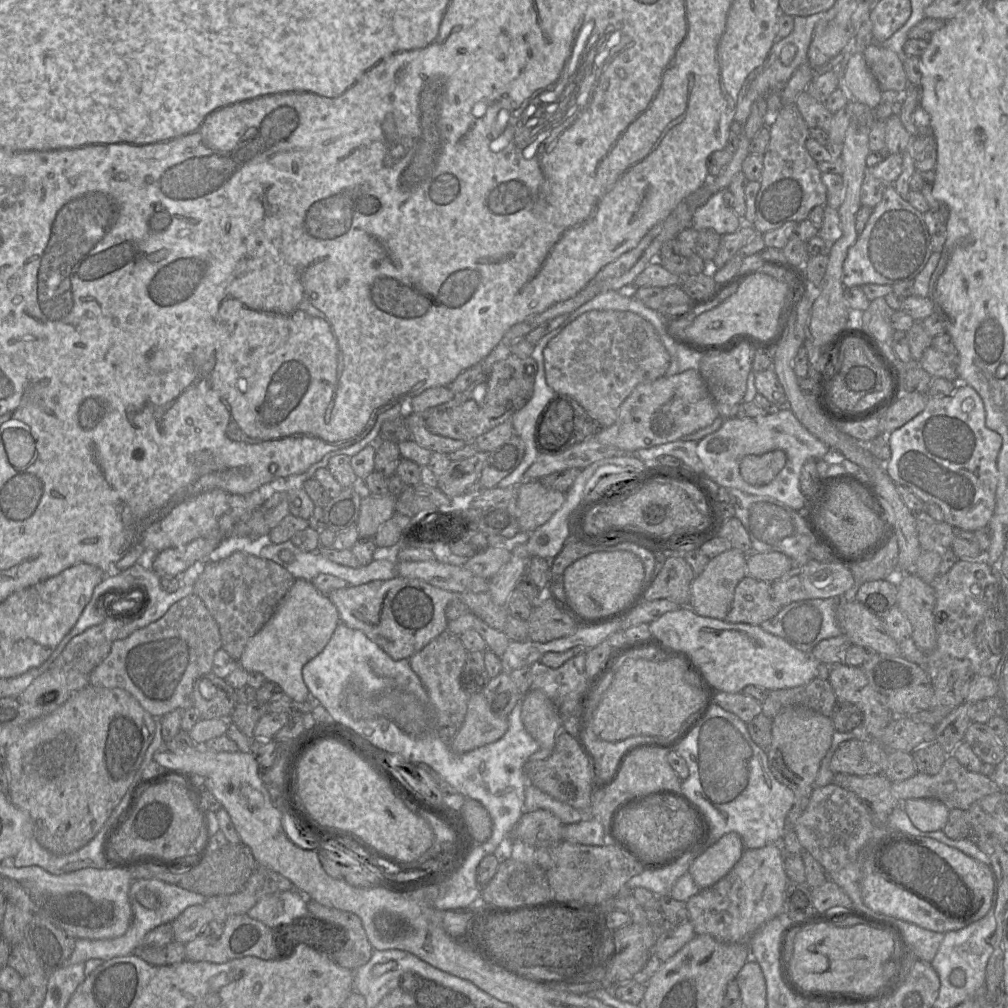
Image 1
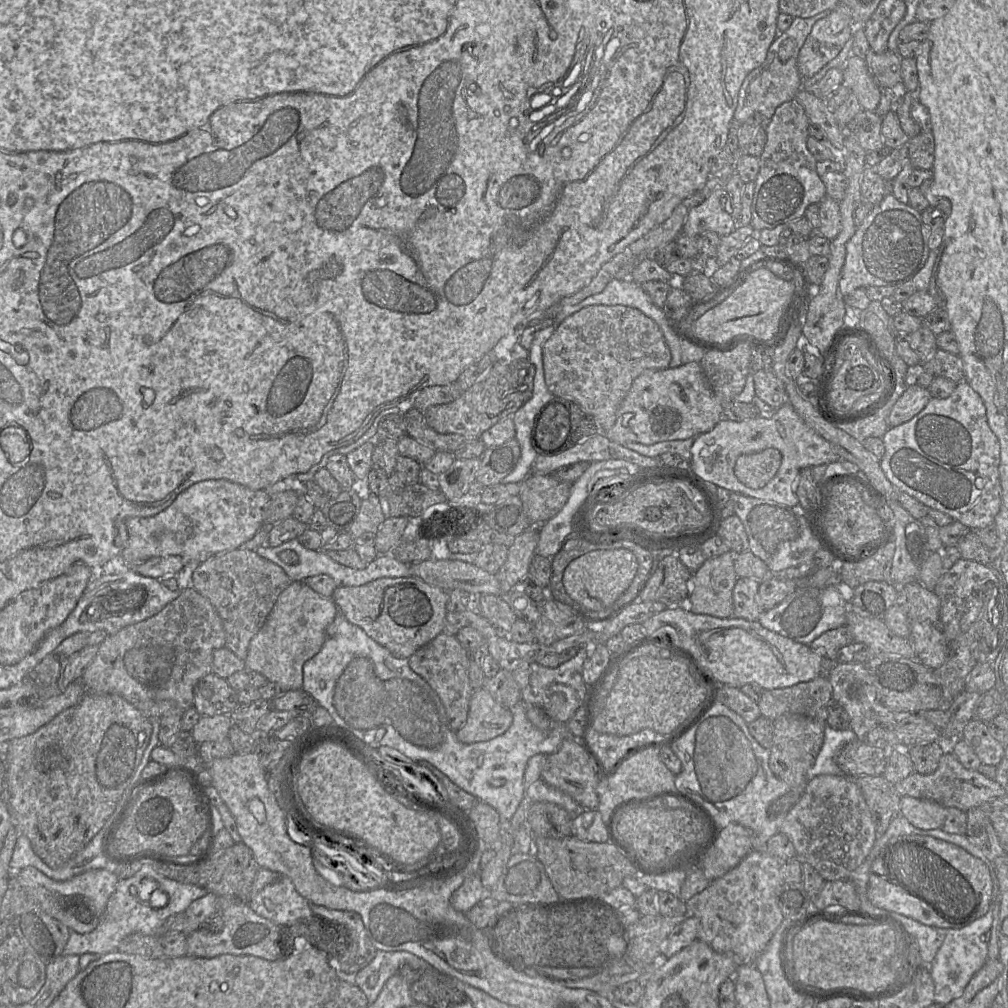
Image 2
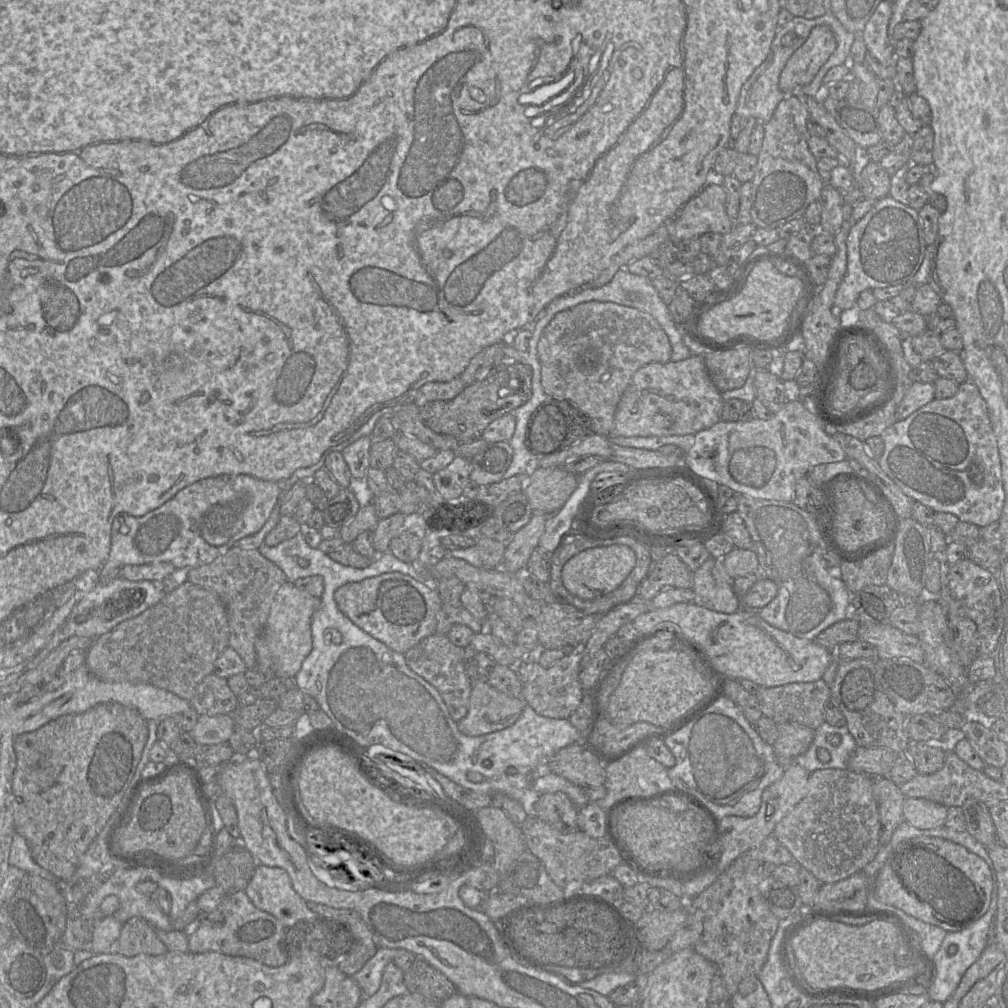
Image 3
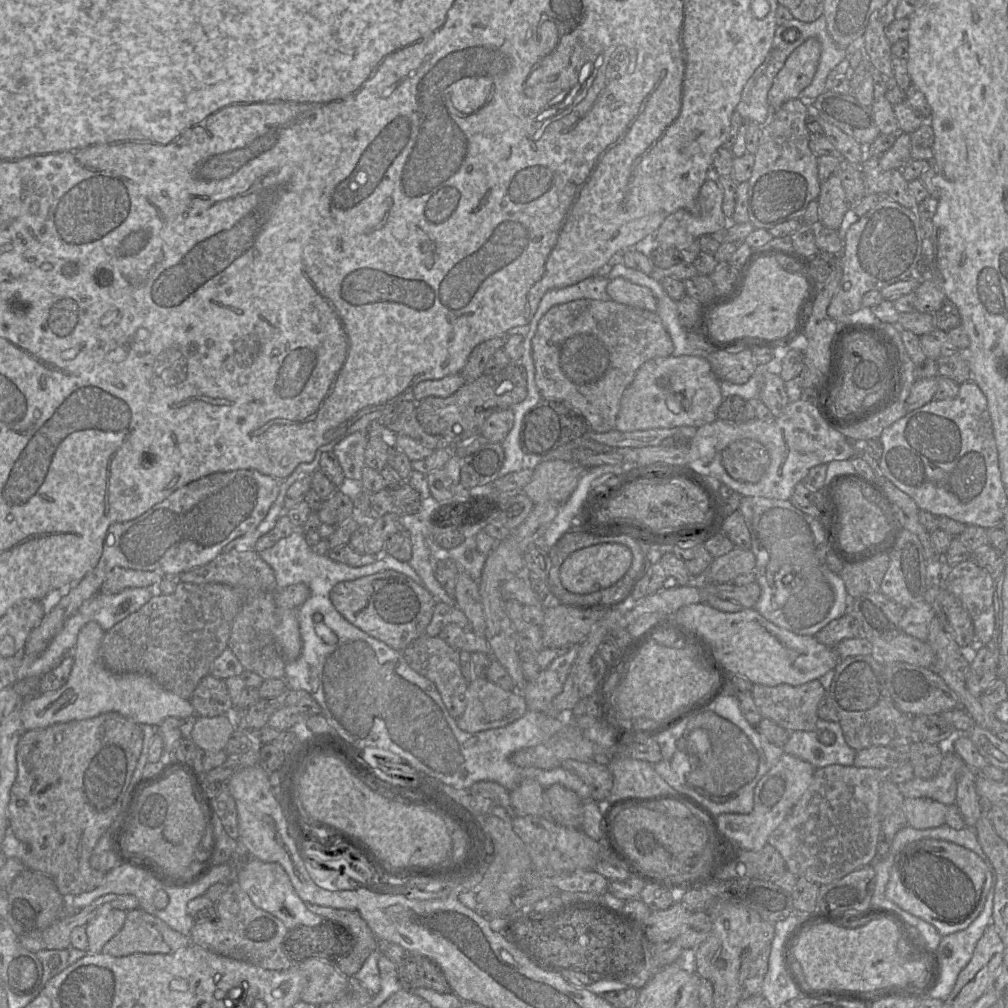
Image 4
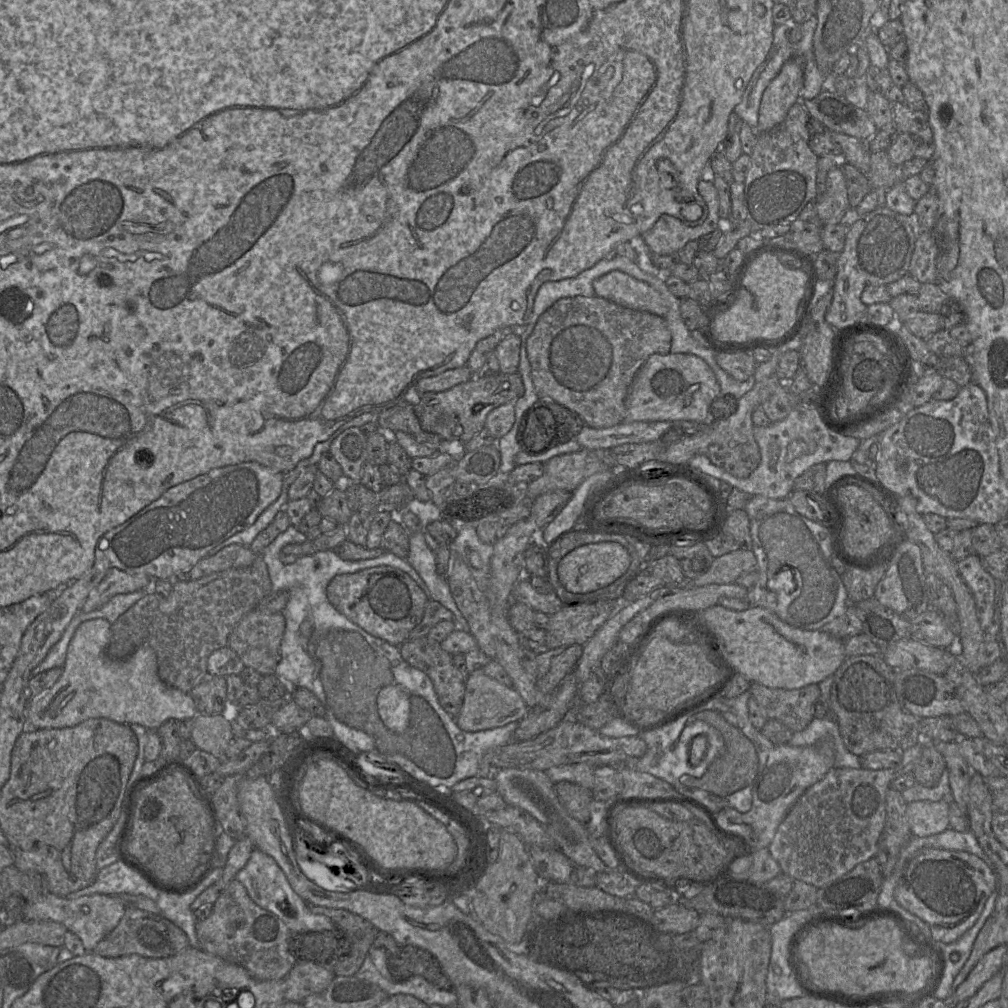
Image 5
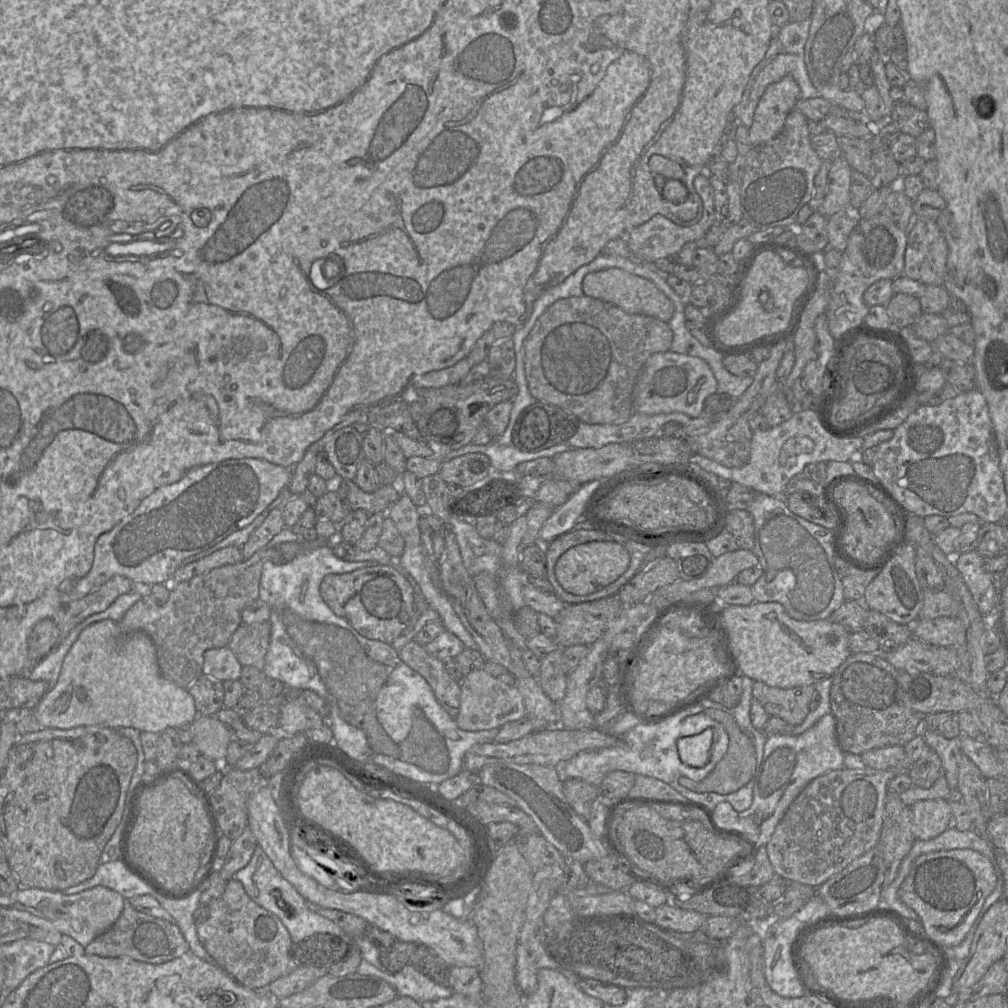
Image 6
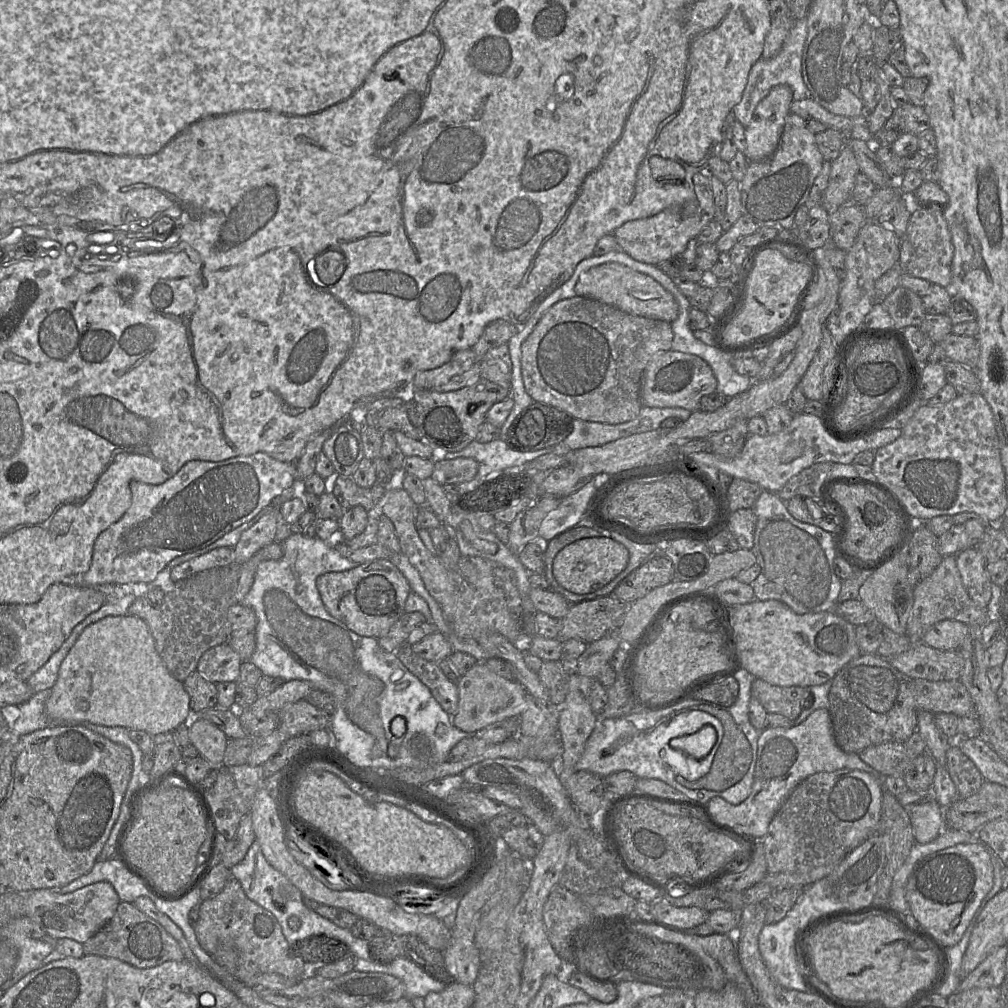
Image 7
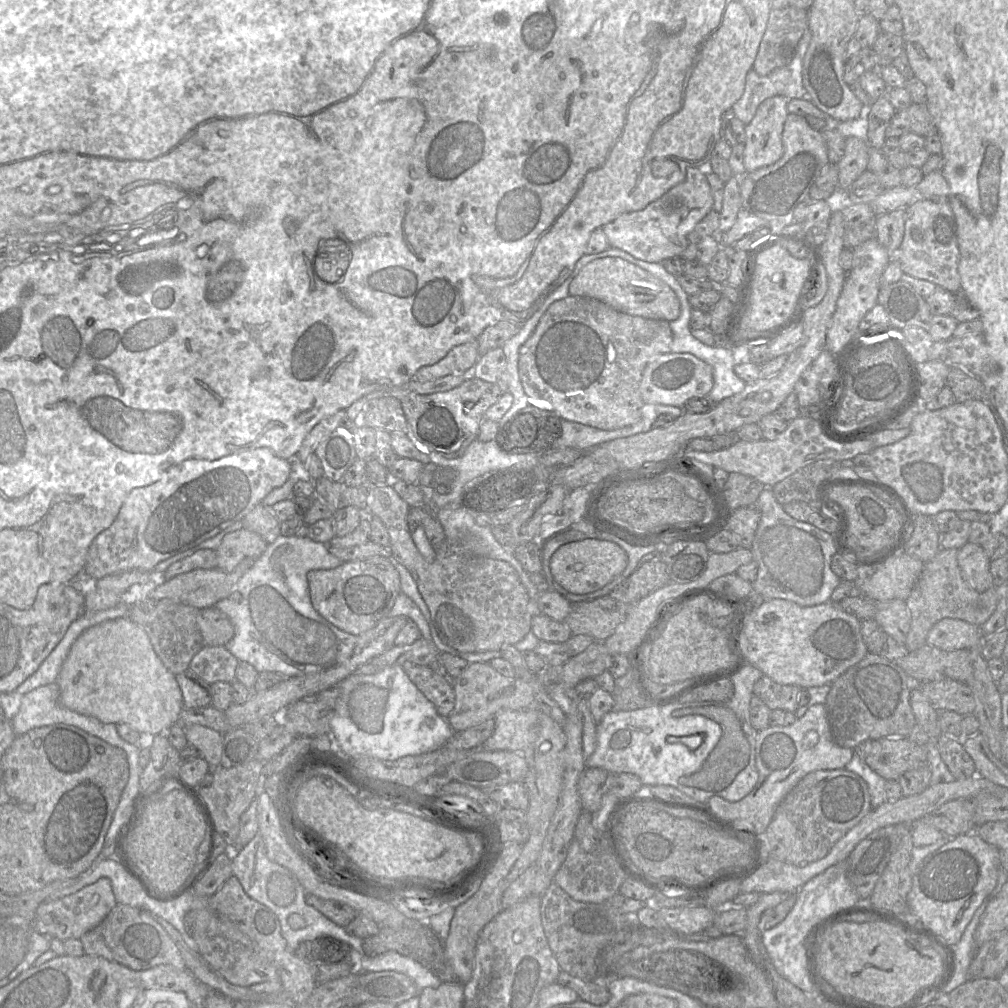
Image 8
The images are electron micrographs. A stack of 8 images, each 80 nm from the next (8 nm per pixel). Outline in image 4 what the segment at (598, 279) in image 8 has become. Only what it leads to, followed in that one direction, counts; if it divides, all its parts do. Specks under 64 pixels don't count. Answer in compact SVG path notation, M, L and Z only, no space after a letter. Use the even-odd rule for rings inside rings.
M616 277L608 283L606 291L610 296L610 300L631 307L656 312L656 297L645 286L632 283L623 277Z

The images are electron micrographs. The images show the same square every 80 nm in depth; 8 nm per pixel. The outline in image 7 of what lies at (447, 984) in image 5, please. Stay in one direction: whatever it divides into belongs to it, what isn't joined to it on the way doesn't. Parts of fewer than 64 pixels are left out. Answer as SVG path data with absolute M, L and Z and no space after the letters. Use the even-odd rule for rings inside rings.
M387 933L368 942L371 959L376 962L388 964L397 958L408 958L432 978L445 984L453 982L443 952L431 948L416 936Z

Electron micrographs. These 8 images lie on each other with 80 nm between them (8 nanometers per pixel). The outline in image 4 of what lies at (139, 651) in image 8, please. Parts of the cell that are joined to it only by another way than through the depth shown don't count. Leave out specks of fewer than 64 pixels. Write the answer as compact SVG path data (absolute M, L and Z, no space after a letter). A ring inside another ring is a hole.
M90 621L81 628L71 654L73 666L65 684L54 691L38 693L21 703L21 720L25 731L84 720L107 712L118 713L137 724L152 726L158 726L168 717L182 719L195 714L190 700L164 689L150 675L118 674L106 669L99 657L105 632L95 621Z

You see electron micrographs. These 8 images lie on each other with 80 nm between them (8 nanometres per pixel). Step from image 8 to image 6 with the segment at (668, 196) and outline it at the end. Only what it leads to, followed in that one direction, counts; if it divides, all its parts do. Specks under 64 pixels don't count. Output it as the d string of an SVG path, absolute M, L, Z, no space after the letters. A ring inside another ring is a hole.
M699 174L694 179L694 187L703 204L703 215L701 219L694 225L684 227L675 224L661 214L656 214L647 222L632 228L625 236L625 239L635 259L645 263L653 263L658 259L674 255L680 251L684 244L687 242L695 242L716 224L714 191L709 179Z

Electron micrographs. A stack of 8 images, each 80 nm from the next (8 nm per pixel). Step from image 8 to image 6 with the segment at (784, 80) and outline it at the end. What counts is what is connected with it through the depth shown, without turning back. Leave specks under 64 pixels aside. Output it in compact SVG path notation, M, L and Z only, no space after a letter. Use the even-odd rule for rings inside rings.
M807 18L800 22L788 21L780 28L776 28L776 32L771 39L770 46L764 58L755 66L750 74L741 101L732 109L739 123L746 128L749 128L753 123L755 108L765 89L768 85L779 81L784 76L790 75L797 82L800 88L800 100L807 100L819 96L808 76L804 61L804 47L809 36L810 25L811 19ZM794 36L799 37L796 42L793 39Z

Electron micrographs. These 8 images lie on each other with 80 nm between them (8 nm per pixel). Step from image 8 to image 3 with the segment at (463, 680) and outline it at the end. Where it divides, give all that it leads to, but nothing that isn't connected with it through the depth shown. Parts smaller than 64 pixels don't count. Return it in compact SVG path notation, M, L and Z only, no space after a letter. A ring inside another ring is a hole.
M481 679L472 685L468 712L457 726L467 736L502 730L518 720L525 705L521 696L508 696Z

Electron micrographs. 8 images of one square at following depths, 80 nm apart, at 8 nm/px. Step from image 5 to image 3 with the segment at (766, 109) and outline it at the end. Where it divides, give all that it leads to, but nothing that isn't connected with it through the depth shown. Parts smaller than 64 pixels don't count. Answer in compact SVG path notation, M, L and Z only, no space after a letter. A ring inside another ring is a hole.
M815 26L807 40L789 57L779 77L779 88L795 94L808 85L836 46L835 36L828 26Z

